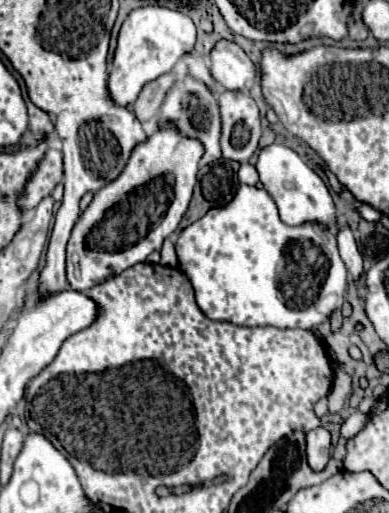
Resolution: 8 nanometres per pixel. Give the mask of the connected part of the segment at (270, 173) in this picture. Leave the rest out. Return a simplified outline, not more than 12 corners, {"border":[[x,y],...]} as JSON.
{"border":[[288,146],[258,152],[260,182],[290,226],[338,226],[324,180]]}

